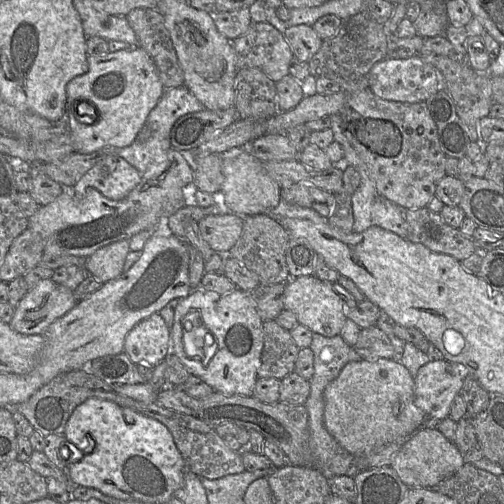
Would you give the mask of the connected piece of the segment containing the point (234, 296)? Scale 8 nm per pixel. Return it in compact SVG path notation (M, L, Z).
M236 288L226 294L219 294L214 291L194 289L188 296L179 299L175 308L170 353L177 356L191 375L201 378L214 391L226 395L251 396L258 379L257 370L261 363L264 344L262 325L263 320L250 297L250 292Z

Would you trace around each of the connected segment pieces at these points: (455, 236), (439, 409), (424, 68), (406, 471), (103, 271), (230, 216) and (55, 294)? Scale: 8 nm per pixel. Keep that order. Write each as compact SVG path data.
M427 207L408 210L406 226L406 239L421 243L434 252L450 255L458 261L478 251L472 237L464 236L459 229L446 224L439 213Z
M436 359L419 368L414 379L415 404L420 408L429 420L443 420L449 417L450 407L457 395L460 395L465 372L459 364L445 359Z
M419 55L408 59L385 58L370 70L368 88L378 97L404 103L425 102L443 87L442 74Z
M421 427L404 443L390 467L409 488L432 488L455 474L464 464L464 457L453 442L436 428Z
M120 240L98 249L87 258L87 275L94 276L105 284L123 273L124 263L129 249L129 240Z
M234 213L209 215L197 224L210 248L215 253L228 255L242 233L243 218Z
M52 279L41 280L15 308L10 327L20 334L42 335L53 322L67 314L76 304L74 291L56 284Z

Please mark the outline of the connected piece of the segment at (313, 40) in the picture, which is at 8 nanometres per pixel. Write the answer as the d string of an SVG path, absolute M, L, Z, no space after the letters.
M306 24L288 26L283 34L290 45L293 57L302 62L309 62L323 42L313 27Z

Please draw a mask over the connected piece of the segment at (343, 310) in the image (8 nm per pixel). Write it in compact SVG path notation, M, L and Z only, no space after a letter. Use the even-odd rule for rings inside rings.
M315 275L300 276L287 281L283 302L284 308L296 315L299 324L325 337L334 337L340 334L348 319L347 313L357 303L354 296L337 281L323 281Z

